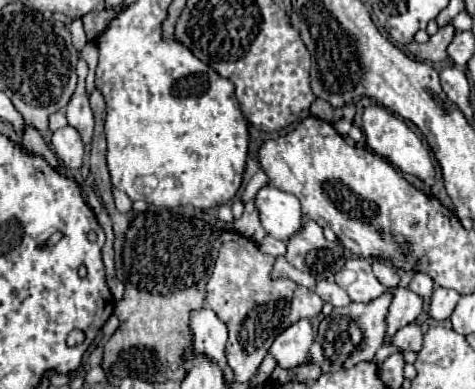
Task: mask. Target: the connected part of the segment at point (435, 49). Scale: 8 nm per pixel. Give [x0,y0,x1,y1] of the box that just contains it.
[407,24,455,62]

